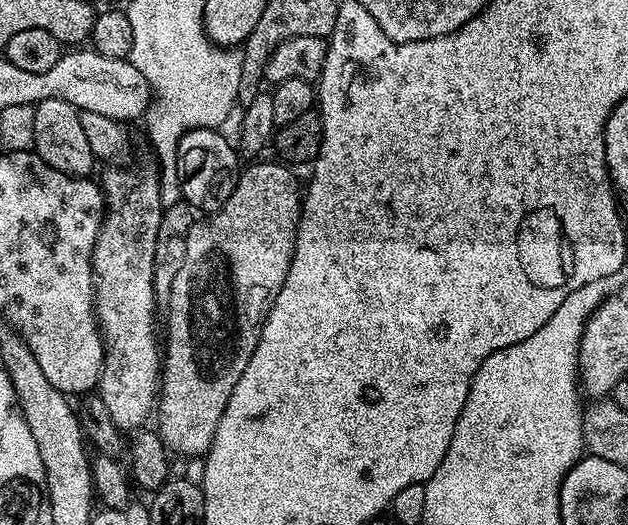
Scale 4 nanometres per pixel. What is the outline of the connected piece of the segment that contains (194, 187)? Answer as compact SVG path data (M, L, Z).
M221 129L189 130L178 144L178 173L182 176L182 196L199 211L213 212L232 196L232 188L238 183L239 151L235 143L222 135Z

